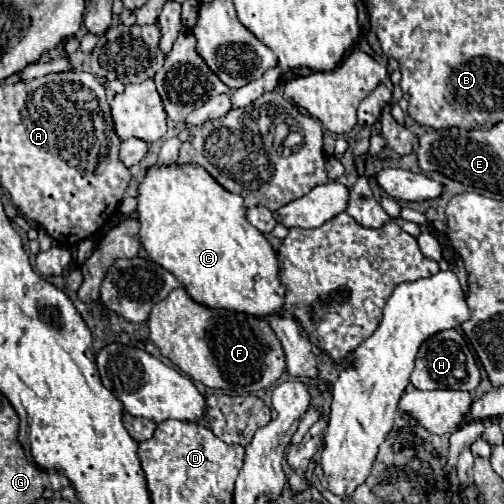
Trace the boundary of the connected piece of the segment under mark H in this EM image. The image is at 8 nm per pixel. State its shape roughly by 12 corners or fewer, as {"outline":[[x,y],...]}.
{"outline":[[458,330],[428,338],[410,382],[466,390],[480,368]]}

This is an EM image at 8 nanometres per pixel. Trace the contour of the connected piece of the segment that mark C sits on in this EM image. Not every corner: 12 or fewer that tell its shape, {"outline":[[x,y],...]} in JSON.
{"outline":[[200,164],[138,184],[140,240],[208,308],[282,314],[270,242]]}

